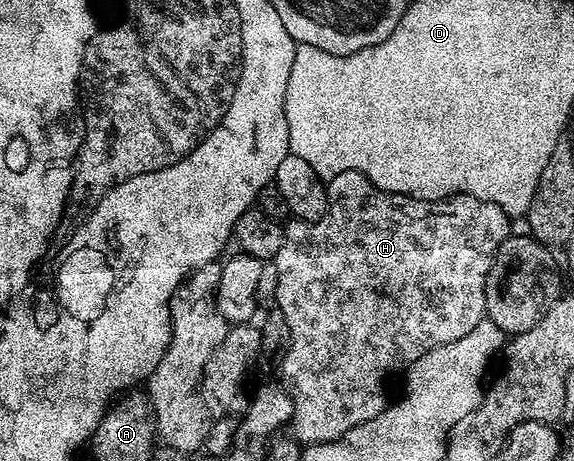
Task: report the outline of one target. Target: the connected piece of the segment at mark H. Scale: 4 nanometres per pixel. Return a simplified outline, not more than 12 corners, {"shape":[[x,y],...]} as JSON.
{"shape":[[361,171],[284,228],[297,443],[486,318],[510,235],[469,195]]}

